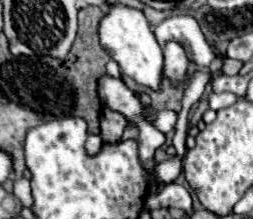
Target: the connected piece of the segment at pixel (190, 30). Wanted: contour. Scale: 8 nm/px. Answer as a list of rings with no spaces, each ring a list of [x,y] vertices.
[[[171,16],[155,26],[153,34],[161,46],[169,40],[177,40],[185,48],[189,60],[197,66],[209,66],[215,60],[213,48],[205,40],[197,20],[191,16]]]

